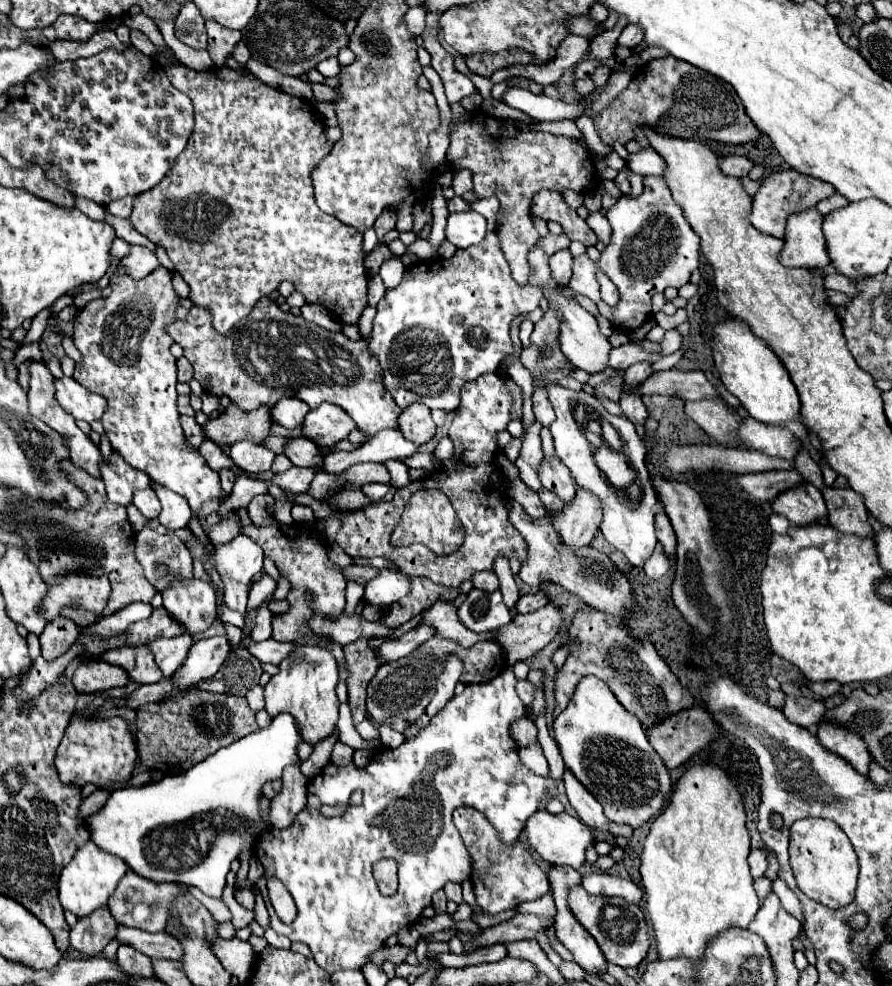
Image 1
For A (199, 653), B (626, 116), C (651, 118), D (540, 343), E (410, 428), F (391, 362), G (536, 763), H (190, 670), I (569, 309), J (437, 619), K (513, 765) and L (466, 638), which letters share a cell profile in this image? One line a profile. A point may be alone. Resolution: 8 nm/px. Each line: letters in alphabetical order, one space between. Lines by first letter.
A H
B C
D
E
F
G
I
J L
K

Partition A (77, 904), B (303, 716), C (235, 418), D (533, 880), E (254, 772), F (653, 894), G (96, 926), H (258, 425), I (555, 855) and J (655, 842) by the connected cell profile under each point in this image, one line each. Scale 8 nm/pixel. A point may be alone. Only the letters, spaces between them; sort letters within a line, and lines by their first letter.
A
B
C H
D
E
F J
G
I

